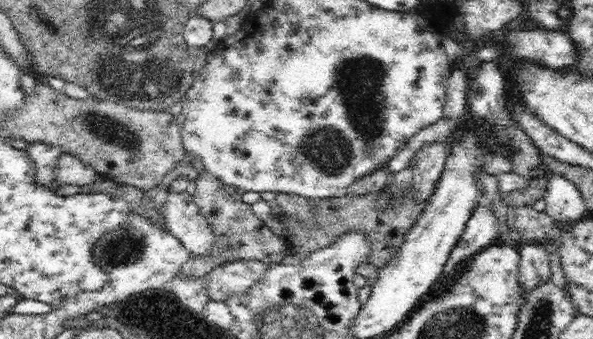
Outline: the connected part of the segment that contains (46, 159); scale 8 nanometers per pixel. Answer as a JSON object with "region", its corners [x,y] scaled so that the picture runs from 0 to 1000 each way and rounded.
{"region":[[[47,422],[42,448],[56,475],[61,552],[78,552],[89,537],[89,496],[96,484],[105,448],[74,422]]]}

